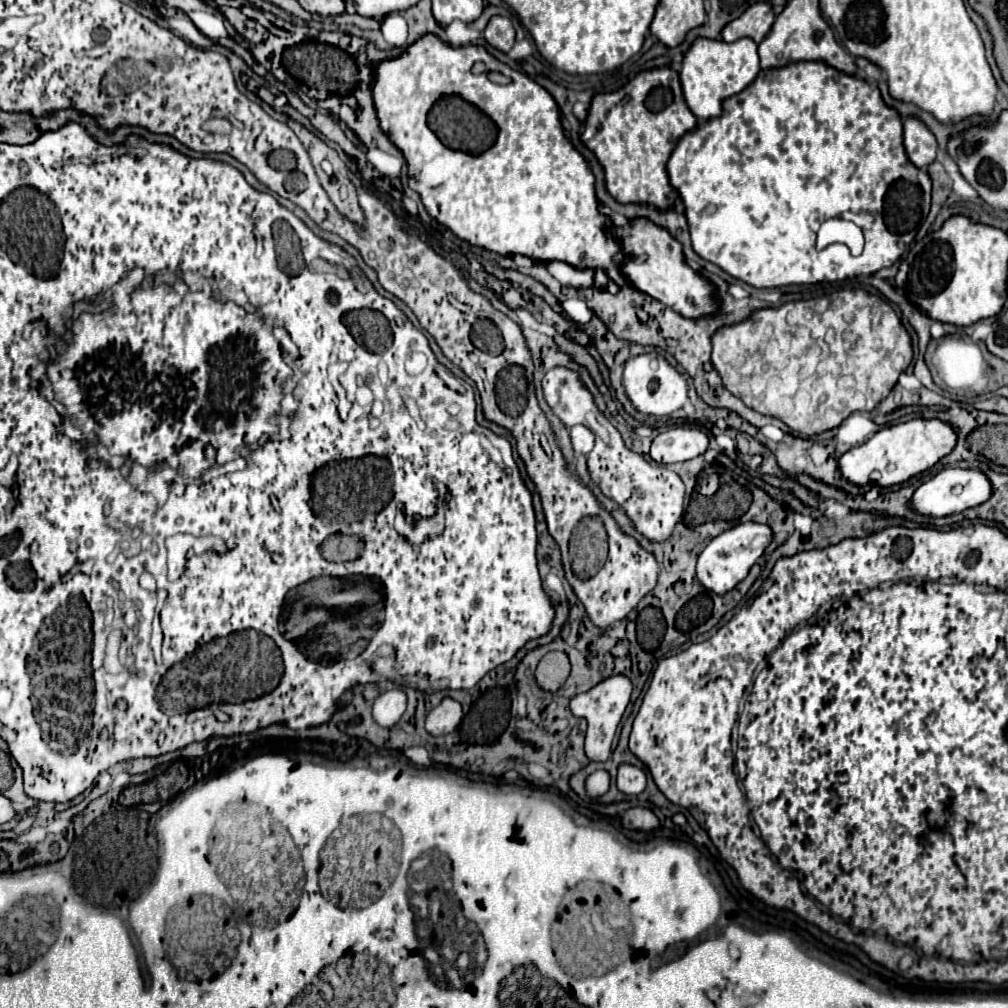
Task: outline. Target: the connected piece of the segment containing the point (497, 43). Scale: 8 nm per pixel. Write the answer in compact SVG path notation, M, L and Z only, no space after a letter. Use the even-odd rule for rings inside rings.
M495 15L489 19L489 23L485 27L485 39L495 49L507 53L515 43L515 29L507 17Z

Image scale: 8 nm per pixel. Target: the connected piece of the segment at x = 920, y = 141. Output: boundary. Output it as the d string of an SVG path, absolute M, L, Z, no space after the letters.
M909 115L903 121L903 139L905 139L903 145L905 145L907 157L911 163L925 169L929 163L935 161L937 139L921 119Z

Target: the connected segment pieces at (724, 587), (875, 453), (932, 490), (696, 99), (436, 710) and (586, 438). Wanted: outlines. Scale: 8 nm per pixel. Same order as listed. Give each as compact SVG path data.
M741 523L729 531L723 531L699 555L697 579L701 581L703 587L719 595L731 591L739 581L747 577L749 569L757 563L757 559L763 555L763 551L769 547L771 541L773 541L773 531L769 525L763 523Z
M911 419L899 425L885 427L877 431L871 439L867 439L863 445L849 449L839 459L839 471L845 479L849 479L855 485L897 485L903 481L909 481L911 477L931 469L935 463L939 463L945 455L953 451L959 439L959 429L949 425L941 419Z
M943 469L941 473L937 473L933 479L925 481L915 493L913 493L913 501L911 507L923 515L929 517L945 517L945 515L953 515L953 513L961 513L965 509L977 507L981 503L985 503L989 499L989 495L993 495L993 485L989 483L987 475L979 469Z
M697 37L689 51L683 55L681 61L681 87L685 101L693 115L699 121L707 121L711 117L721 115L721 101L729 95L735 95L743 91L759 73L759 55L757 55L757 43L753 39L737 39L733 43L725 43L723 39L707 39Z
M445 697L437 707L433 707L425 719L425 729L431 735L447 735L459 727L463 719L463 709L461 703Z
M575 425L575 427L571 427L571 441L573 441L575 453L587 455L587 453L595 447L595 435L593 435L593 431L589 431L589 427L585 427L585 425Z

